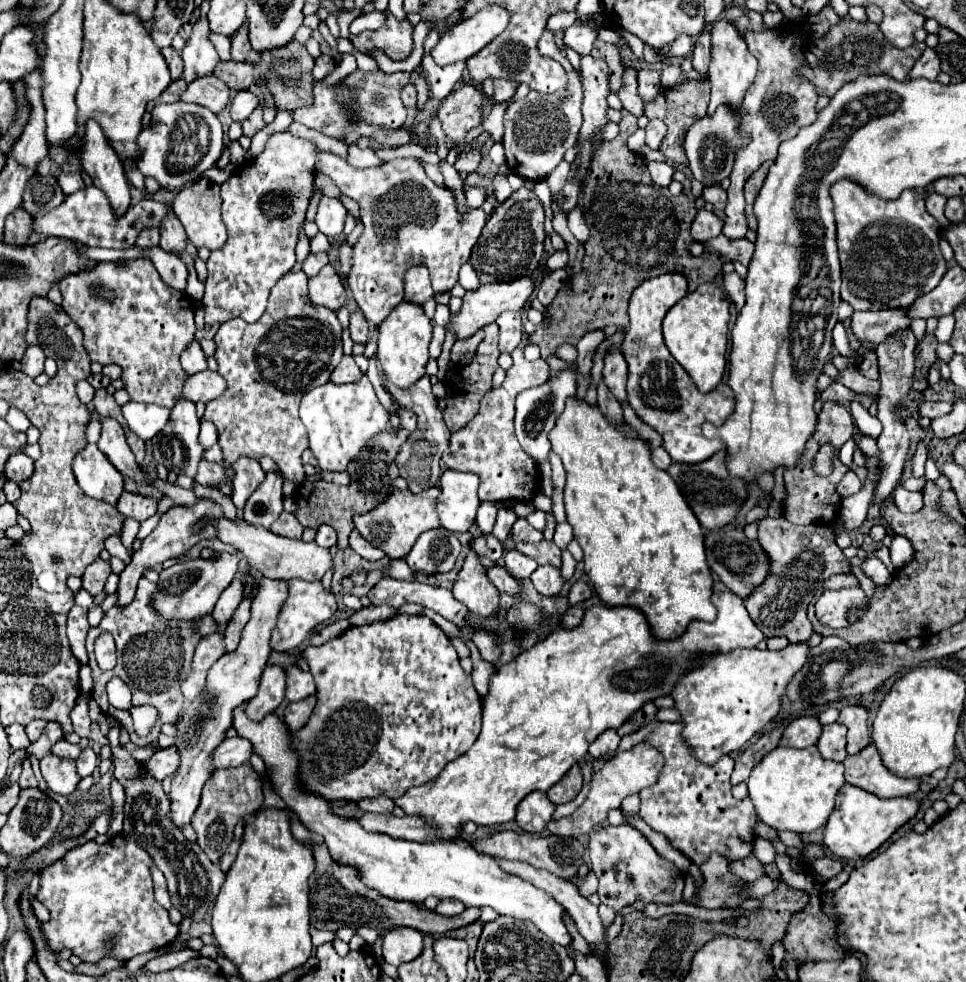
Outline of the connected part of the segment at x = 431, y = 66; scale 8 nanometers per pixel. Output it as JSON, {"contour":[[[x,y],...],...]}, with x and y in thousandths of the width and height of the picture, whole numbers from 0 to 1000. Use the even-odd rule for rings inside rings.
{"contour":[[[441,55],[437,59],[437,65],[435,65],[441,73],[441,79],[443,79],[443,88],[445,88],[445,96],[449,102],[460,102],[468,92],[470,88],[474,86],[474,81],[478,79],[478,73],[480,73],[480,67],[482,63],[472,63],[468,67],[460,67],[455,69],[445,55]]]}

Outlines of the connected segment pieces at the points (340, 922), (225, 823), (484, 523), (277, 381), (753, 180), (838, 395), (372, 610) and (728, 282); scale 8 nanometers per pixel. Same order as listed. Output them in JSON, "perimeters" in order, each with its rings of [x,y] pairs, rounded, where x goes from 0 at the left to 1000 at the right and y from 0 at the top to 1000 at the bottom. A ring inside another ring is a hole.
{"perimeters":[[[[319,859],[323,864],[325,876],[327,876],[327,886],[319,894],[321,900],[321,941],[329,947],[352,947],[356,943],[373,945],[373,943],[393,943],[395,951],[410,943],[422,943],[429,945],[437,951],[462,951],[472,945],[480,945],[489,939],[493,939],[499,931],[497,925],[482,925],[478,931],[464,935],[455,933],[453,929],[435,925],[429,919],[416,919],[416,916],[406,916],[393,910],[387,904],[381,904],[371,886],[364,882],[354,882],[348,880],[335,859]]],[[[259,776],[246,782],[230,782],[219,788],[219,792],[211,798],[209,815],[199,831],[199,843],[203,847],[203,859],[211,866],[211,870],[226,880],[230,870],[234,868],[236,859],[240,857],[240,847],[246,835],[259,835],[271,823],[271,807],[267,807],[267,790],[263,788]]],[[[499,511],[497,517],[495,517],[495,527],[493,527],[493,534],[497,538],[499,544],[507,544],[509,542],[509,536],[513,532],[513,513],[511,511]]],[[[300,277],[280,297],[277,303],[277,314],[271,320],[271,324],[263,330],[255,330],[251,324],[242,324],[232,328],[222,346],[224,346],[224,369],[226,369],[226,379],[232,383],[236,389],[236,395],[232,401],[219,409],[213,411],[213,428],[219,428],[226,436],[226,450],[232,458],[232,468],[230,473],[209,468],[207,481],[203,485],[203,491],[209,495],[226,497],[236,491],[232,475],[242,473],[248,464],[257,464],[263,468],[269,468],[271,464],[280,464],[296,489],[302,491],[313,491],[315,479],[313,479],[313,460],[319,456],[319,442],[315,438],[315,432],[308,426],[308,413],[313,403],[325,395],[333,393],[335,389],[342,387],[344,377],[350,373],[354,365],[354,332],[344,316],[335,316],[335,312],[325,312],[319,308],[319,281],[311,277]]],[[[795,163],[791,169],[787,169],[787,173],[783,173],[774,183],[772,183],[772,189],[770,189],[770,202],[772,202],[772,222],[774,222],[774,230],[776,234],[783,234],[783,220],[778,216],[778,208],[781,208],[781,202],[783,198],[787,196],[789,187],[791,187],[791,181],[795,179],[795,171],[799,169],[799,165]]],[[[861,389],[851,401],[849,401],[851,409],[867,409],[867,411],[878,411],[878,409],[890,409],[894,415],[901,415],[903,409],[909,407],[909,403],[896,403],[896,401],[886,401],[882,397],[878,397],[876,393],[870,393],[867,389]]],[[[383,615],[381,619],[373,619],[371,623],[366,623],[360,633],[364,637],[377,637],[377,635],[385,635],[385,633],[393,633],[393,631],[402,631],[410,625],[410,621],[406,621],[404,617],[387,617]]],[[[762,277],[752,279],[752,281],[749,281],[749,293],[752,293],[756,305],[760,308],[762,316],[766,318],[768,312],[770,312],[770,287],[768,287],[768,283],[766,283]]]]}

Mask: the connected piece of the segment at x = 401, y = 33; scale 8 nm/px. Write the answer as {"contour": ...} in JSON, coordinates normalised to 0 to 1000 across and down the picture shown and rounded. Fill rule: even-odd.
{"contour":[[[398,10],[400,22],[391,31],[377,31],[362,37],[371,53],[383,55],[395,51],[406,61],[418,61],[427,53],[427,26],[422,20],[412,20],[404,10]]]}

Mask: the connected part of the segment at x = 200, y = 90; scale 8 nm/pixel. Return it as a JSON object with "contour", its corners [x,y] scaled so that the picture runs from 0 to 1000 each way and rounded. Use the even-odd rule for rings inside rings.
{"contour":[[[222,75],[219,77],[209,77],[203,79],[201,84],[195,86],[193,94],[186,96],[188,104],[201,104],[211,110],[217,110],[222,116],[232,112],[232,108],[238,102],[238,92],[228,84]]]}

